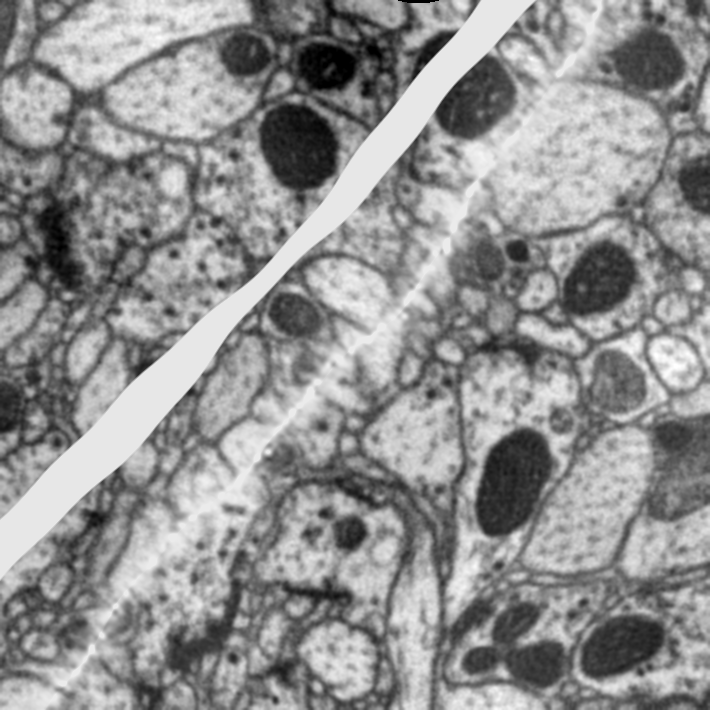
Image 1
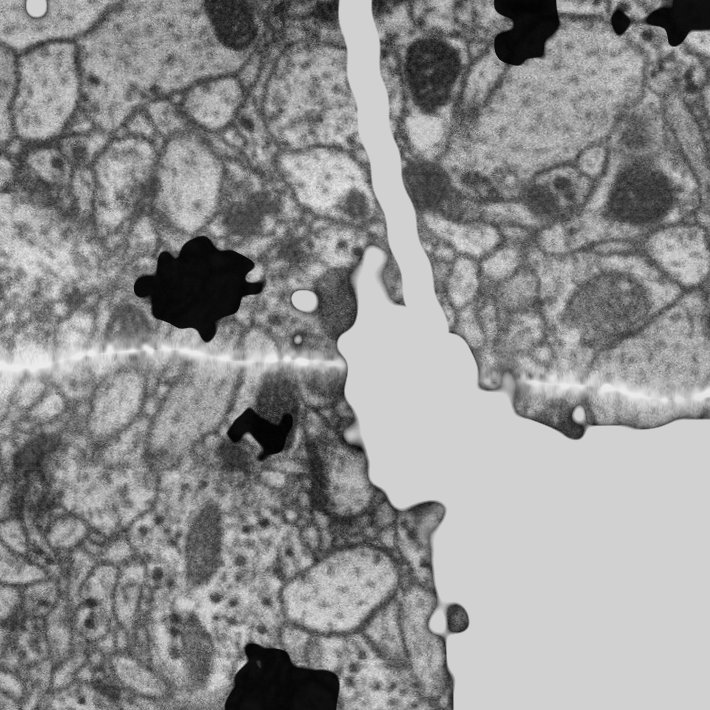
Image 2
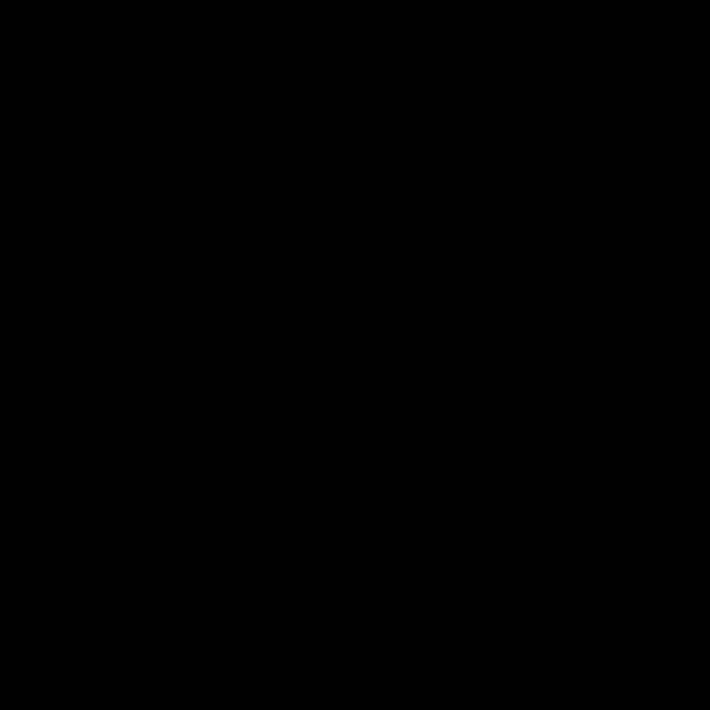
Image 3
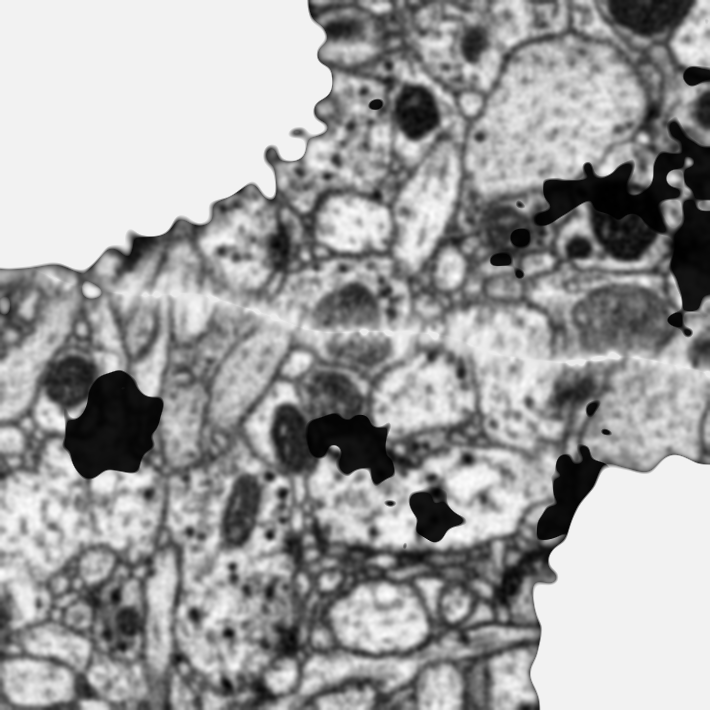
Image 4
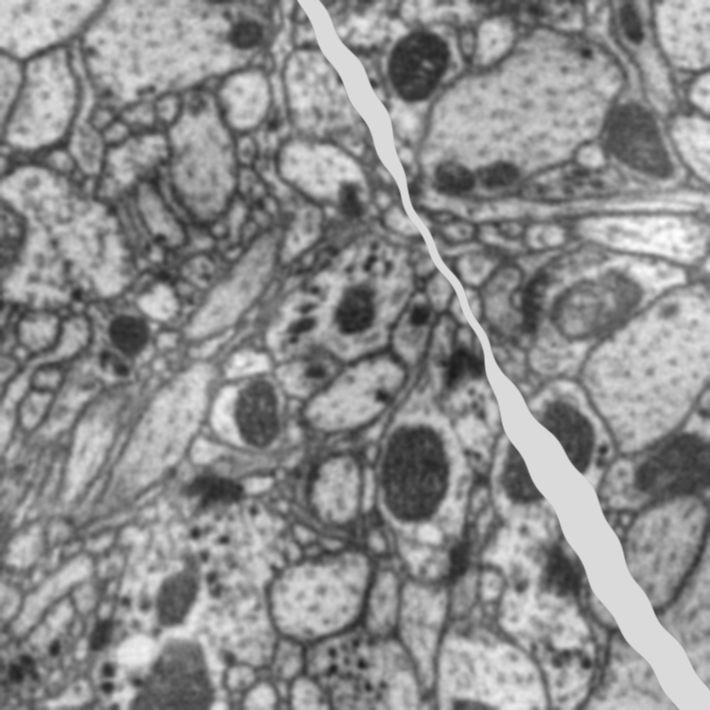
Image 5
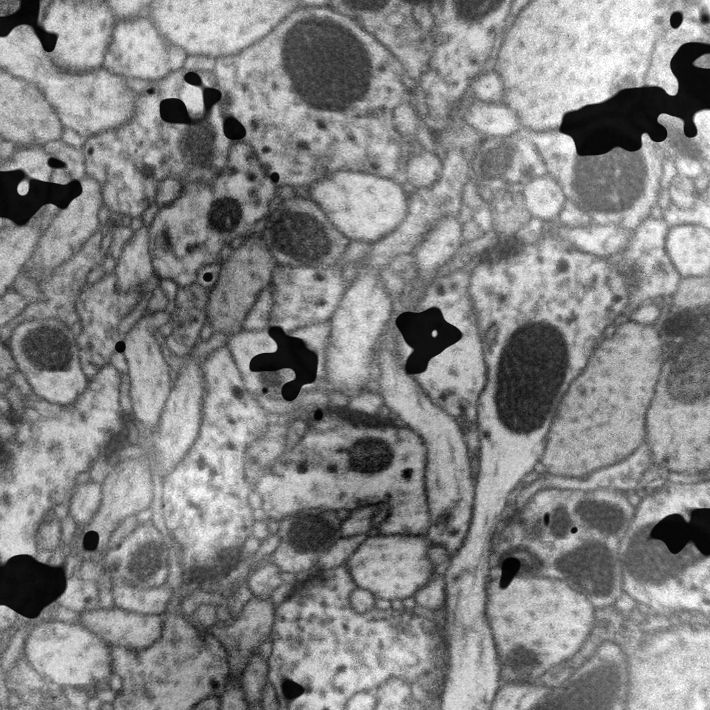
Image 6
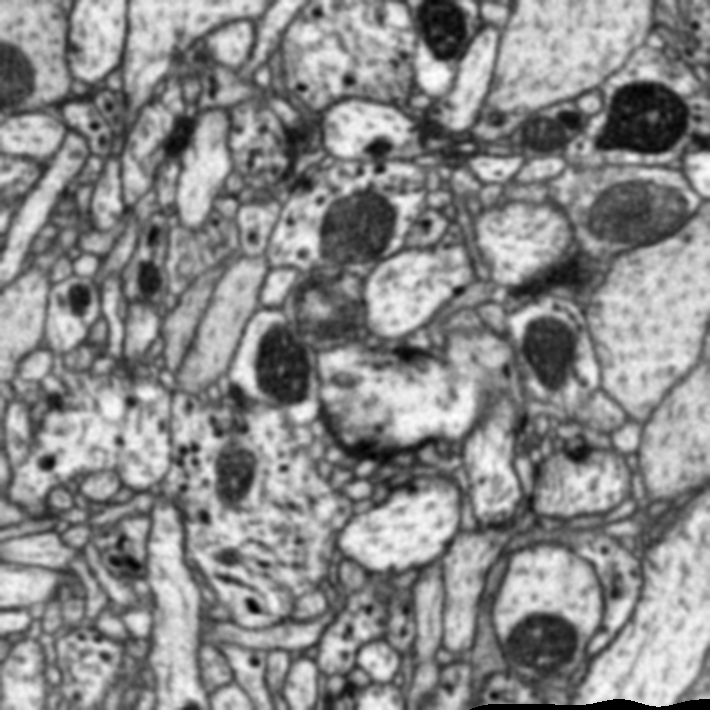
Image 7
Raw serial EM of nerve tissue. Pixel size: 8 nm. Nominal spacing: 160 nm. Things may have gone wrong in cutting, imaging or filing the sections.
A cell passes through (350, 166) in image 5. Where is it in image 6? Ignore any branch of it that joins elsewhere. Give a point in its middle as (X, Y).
(366, 206)

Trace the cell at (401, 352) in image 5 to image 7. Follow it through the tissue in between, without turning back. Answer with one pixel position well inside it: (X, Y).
(428, 232)

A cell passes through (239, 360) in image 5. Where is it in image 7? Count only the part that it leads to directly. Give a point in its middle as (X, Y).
(279, 284)

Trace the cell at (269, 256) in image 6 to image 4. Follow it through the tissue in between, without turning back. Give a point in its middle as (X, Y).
(251, 370)

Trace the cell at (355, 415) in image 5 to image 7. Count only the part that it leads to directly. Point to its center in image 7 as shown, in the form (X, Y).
(416, 280)

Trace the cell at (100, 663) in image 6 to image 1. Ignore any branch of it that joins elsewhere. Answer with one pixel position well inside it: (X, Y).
(25, 705)

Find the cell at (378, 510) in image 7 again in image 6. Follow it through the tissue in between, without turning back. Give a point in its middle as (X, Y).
(394, 565)

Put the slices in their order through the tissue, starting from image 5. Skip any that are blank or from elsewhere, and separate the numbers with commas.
5, 2, 7, 4, 1, 6

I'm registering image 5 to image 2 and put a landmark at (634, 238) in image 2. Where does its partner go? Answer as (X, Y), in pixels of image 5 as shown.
(643, 229)

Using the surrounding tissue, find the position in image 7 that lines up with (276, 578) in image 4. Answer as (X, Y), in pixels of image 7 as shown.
(292, 502)

